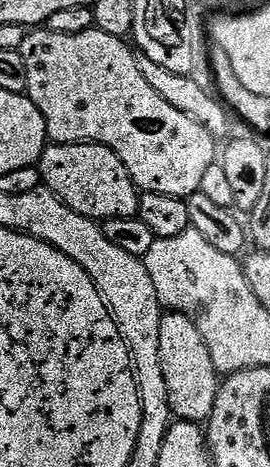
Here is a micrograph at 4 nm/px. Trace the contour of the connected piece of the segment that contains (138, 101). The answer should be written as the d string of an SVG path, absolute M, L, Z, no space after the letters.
M34 29L27 34L24 45L22 46L22 56L24 57L24 69L28 69L28 85L26 86L26 94L30 100L36 105L36 109L40 109L40 113L44 117L44 125L46 126L46 138L51 144L55 143L99 143L108 149L112 149L112 153L116 153L116 157L120 157L120 161L124 165L124 169L128 169L130 179L139 192L151 191L152 193L164 193L171 195L177 199L186 199L187 197L200 192L200 180L204 177L204 172L208 169L208 165L216 162L216 147L214 151L215 136L208 133L208 129L204 129L204 125L196 125L196 121L192 121L192 117L184 117L184 113L180 113L180 109L172 109L172 105L168 105L160 94L156 93L148 85L148 81L144 79L137 65L138 55L132 50L131 44L126 39L117 39L116 37L108 37L108 33L91 29L84 33L76 33L75 35L54 35L45 29Z

